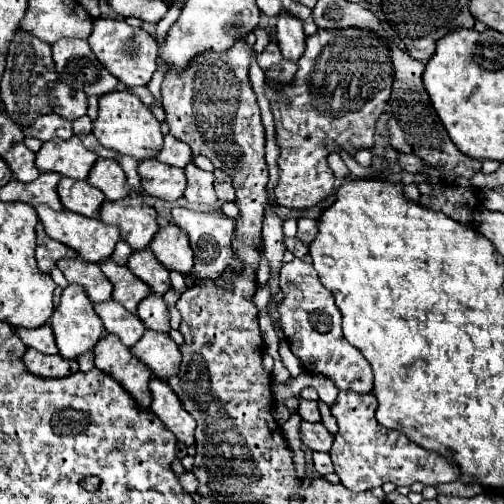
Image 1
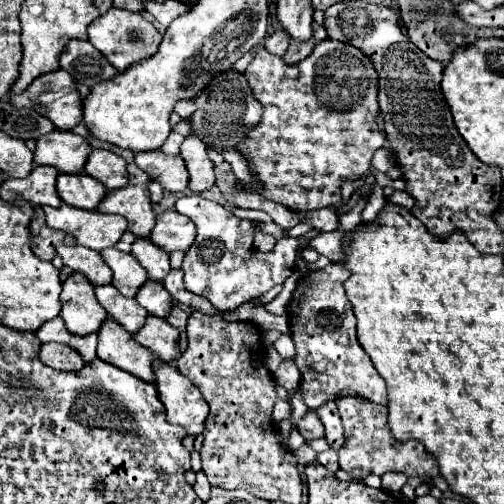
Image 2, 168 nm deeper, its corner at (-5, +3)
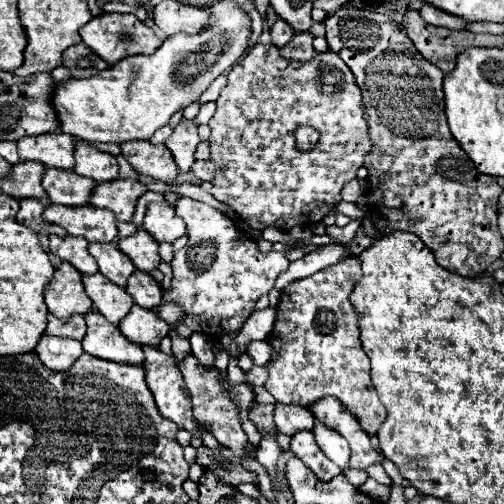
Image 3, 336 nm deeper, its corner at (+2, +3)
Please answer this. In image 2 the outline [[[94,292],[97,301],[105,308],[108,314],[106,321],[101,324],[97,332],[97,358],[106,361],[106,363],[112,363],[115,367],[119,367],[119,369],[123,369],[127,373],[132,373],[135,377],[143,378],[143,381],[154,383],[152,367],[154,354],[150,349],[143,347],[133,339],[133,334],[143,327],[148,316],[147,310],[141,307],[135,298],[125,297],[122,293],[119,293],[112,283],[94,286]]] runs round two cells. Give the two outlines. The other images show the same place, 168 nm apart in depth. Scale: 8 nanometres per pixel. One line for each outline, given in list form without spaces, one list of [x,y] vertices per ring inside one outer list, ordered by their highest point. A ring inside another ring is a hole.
[[[112,283],[94,286],[97,301],[107,311],[108,316],[134,334],[145,322],[147,310],[135,298],[125,297]]]
[[[108,316],[101,324],[98,334],[97,358],[115,367],[132,373],[143,381],[154,383],[153,358],[154,354],[137,343],[133,334],[119,325],[115,319]]]

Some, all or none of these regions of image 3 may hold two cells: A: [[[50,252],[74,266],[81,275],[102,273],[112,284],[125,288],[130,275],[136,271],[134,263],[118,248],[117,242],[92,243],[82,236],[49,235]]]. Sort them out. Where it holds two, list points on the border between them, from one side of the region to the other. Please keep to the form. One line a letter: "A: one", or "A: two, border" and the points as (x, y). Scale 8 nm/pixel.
A: two, border (89, 244), (87, 247), (88, 252), (96, 261), (99, 271)

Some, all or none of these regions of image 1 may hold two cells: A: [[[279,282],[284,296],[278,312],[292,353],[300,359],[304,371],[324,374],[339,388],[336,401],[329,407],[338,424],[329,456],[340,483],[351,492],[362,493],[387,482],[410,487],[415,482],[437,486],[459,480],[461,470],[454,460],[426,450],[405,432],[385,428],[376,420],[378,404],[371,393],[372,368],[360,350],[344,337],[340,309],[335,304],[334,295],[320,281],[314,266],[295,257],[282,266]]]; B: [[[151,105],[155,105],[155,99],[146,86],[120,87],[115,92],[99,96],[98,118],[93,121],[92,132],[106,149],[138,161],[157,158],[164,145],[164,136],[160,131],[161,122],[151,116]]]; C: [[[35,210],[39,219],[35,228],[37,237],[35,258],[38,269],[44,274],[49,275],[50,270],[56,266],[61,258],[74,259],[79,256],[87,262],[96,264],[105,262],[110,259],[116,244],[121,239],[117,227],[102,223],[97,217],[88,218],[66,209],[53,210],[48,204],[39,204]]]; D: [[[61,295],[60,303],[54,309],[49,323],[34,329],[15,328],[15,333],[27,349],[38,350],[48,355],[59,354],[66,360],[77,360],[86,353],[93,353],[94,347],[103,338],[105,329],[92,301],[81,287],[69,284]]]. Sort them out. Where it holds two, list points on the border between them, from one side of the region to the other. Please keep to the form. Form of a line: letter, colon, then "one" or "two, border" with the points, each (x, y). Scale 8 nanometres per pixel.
A: two, border (339, 390), (349, 389), (360, 393), (370, 393)
B: two, border (126, 89), (138, 98), (149, 107)
C: two, border (40, 220), (43, 230), (48, 235), (65, 243), (78, 255)
D: two, border (49, 323), (54, 338), (59, 353)

